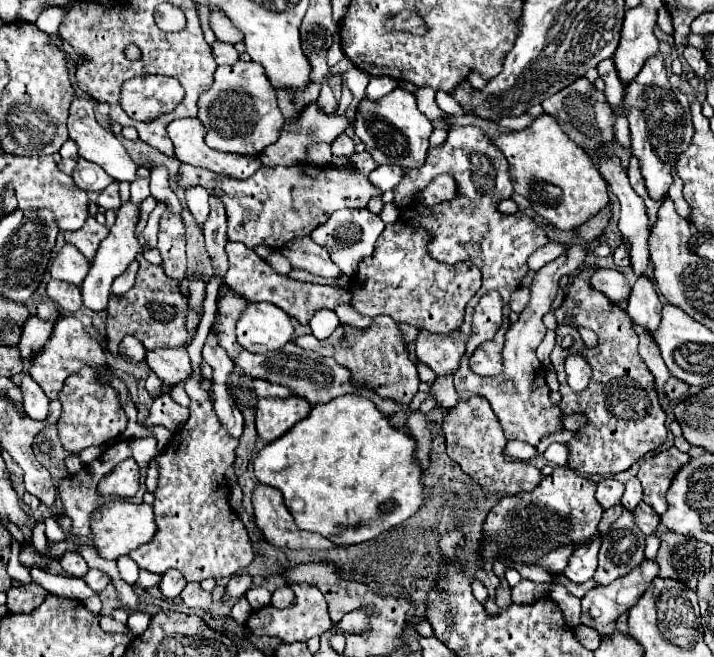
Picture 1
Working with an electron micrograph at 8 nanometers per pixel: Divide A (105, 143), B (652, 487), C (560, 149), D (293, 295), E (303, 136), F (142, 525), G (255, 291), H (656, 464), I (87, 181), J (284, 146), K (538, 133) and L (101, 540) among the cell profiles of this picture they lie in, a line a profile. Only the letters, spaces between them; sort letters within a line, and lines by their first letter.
A
B H
C K
D G
E J
F L
I

